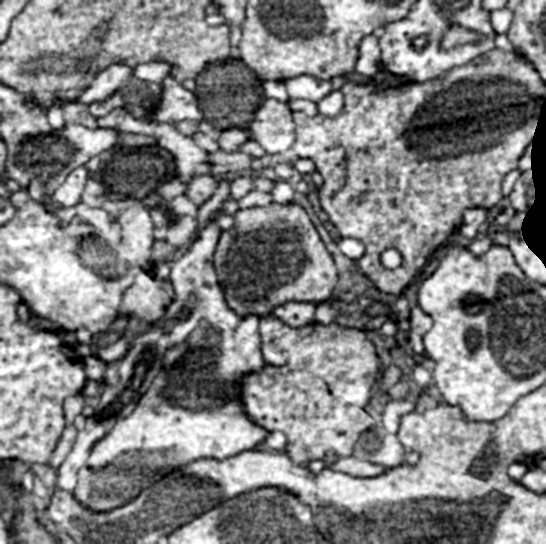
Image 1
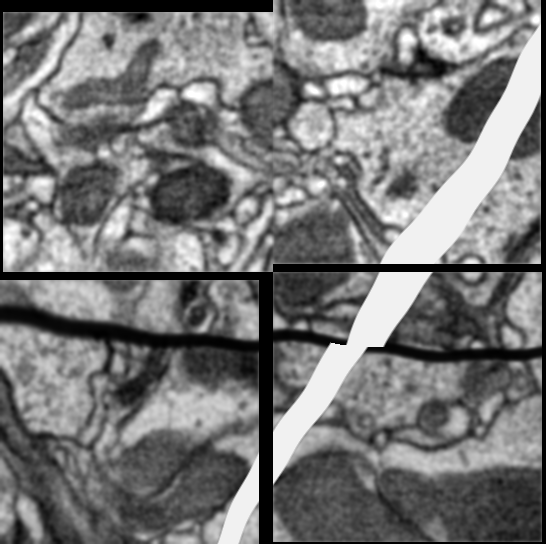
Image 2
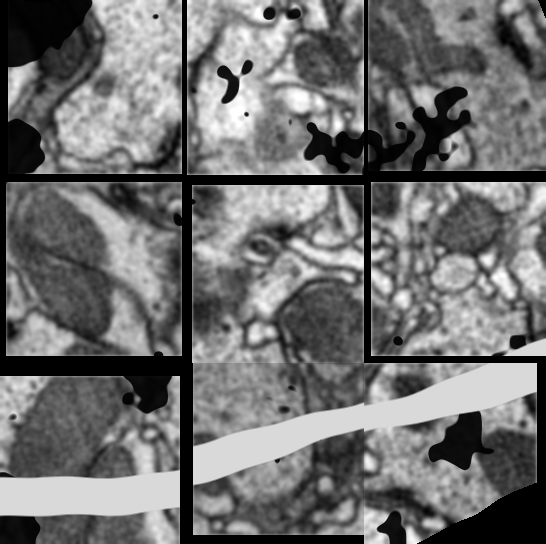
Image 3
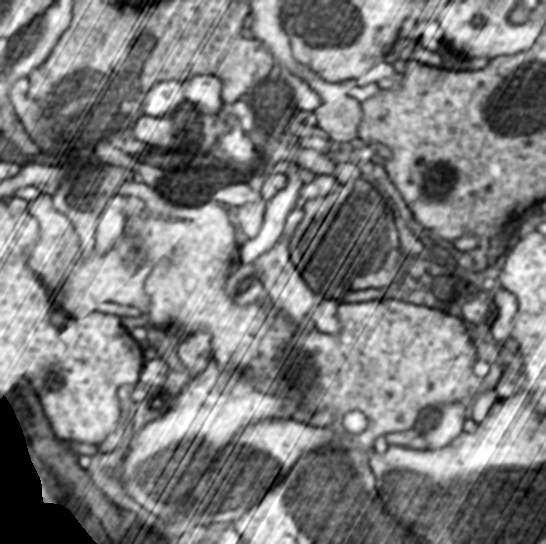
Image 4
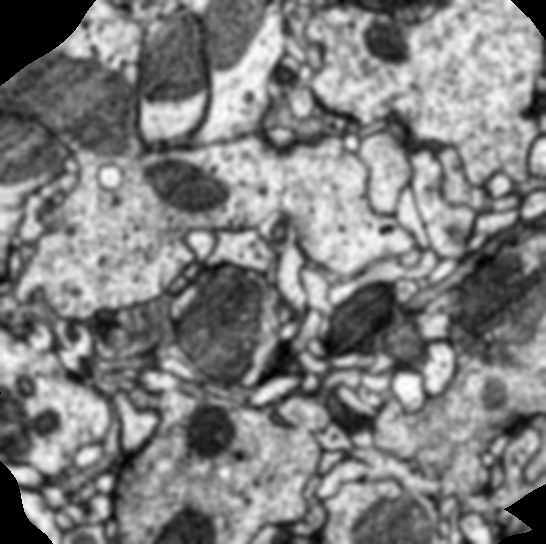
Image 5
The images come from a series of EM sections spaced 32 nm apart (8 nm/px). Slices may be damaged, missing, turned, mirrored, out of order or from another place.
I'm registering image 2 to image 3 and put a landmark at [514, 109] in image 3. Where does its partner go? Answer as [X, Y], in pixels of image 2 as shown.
[196, 25]

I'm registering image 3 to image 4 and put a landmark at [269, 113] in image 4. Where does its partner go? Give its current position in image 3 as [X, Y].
[461, 227]

